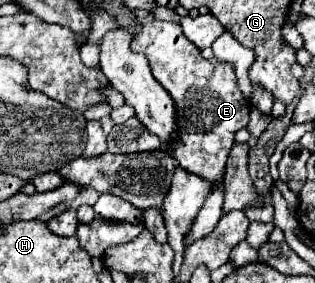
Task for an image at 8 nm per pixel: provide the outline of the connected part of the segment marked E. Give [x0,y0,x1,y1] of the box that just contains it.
[131,21,249,181]

